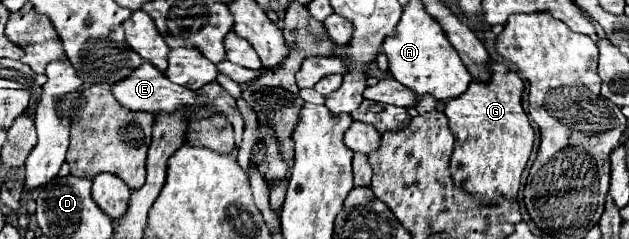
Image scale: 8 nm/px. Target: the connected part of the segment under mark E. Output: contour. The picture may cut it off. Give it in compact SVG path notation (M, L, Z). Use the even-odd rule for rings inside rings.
M143 61L137 69L133 69L125 79L119 79L117 83L113 83L111 93L129 111L171 113L171 111L175 111L179 107L197 105L197 93L195 91L191 91L191 89L187 89L183 85L171 83L157 67L151 67L151 63L147 63L147 61Z

